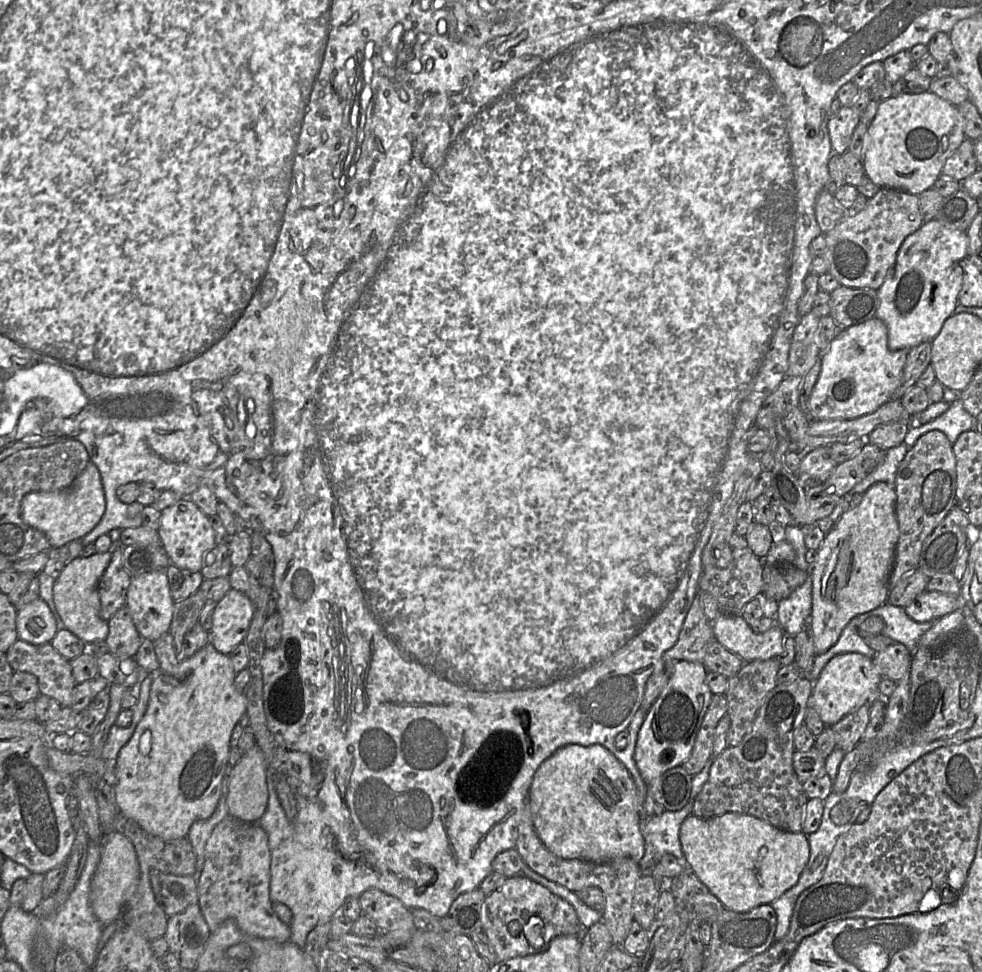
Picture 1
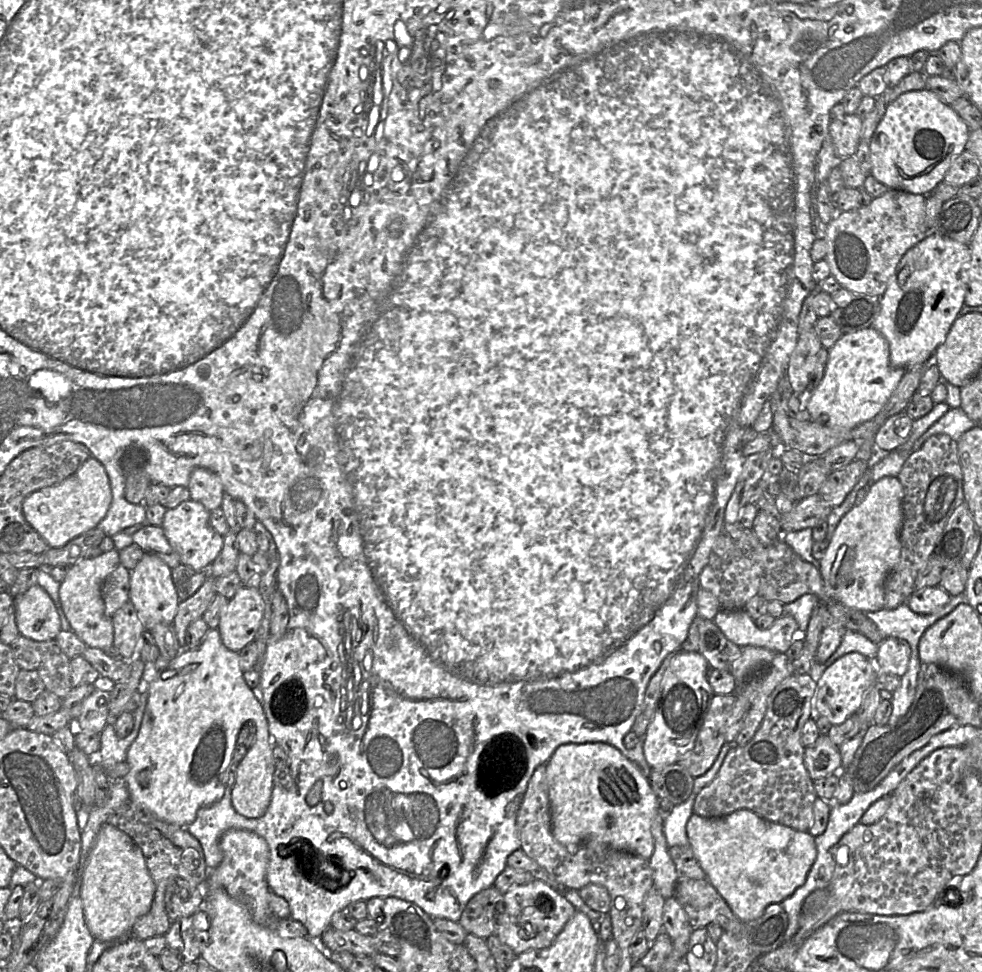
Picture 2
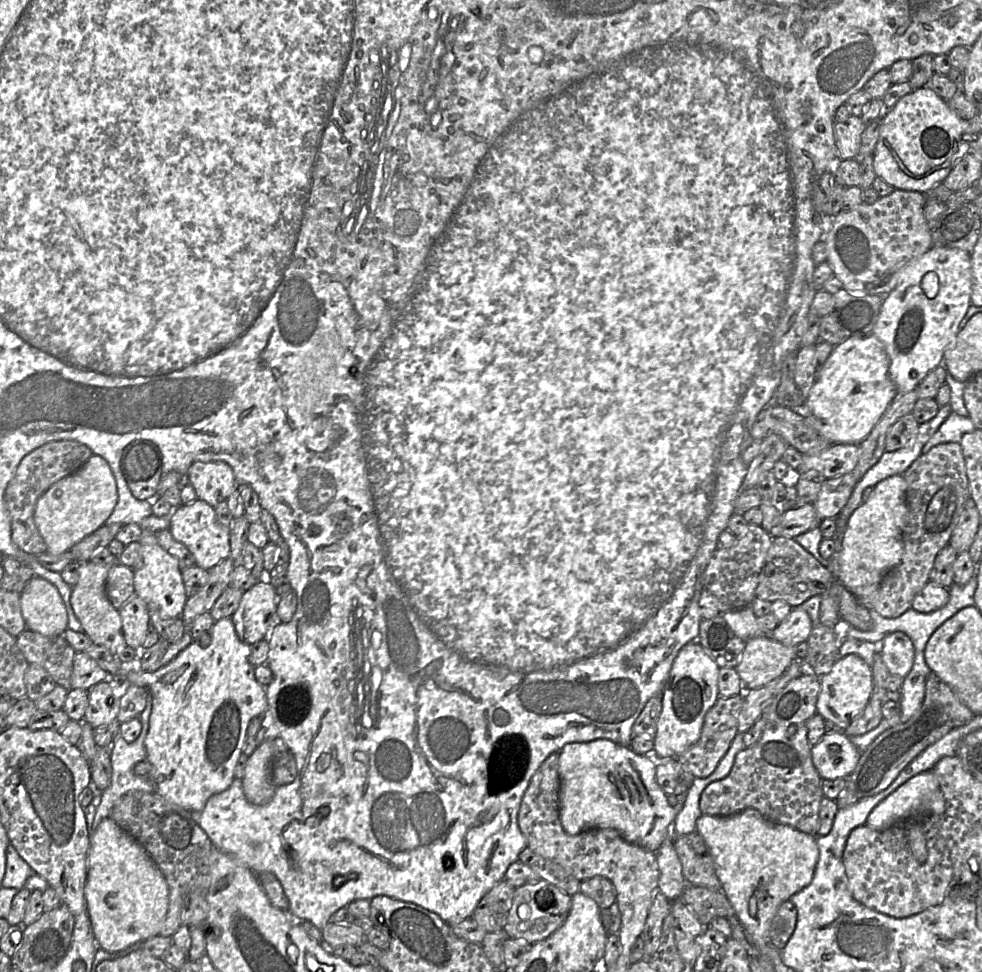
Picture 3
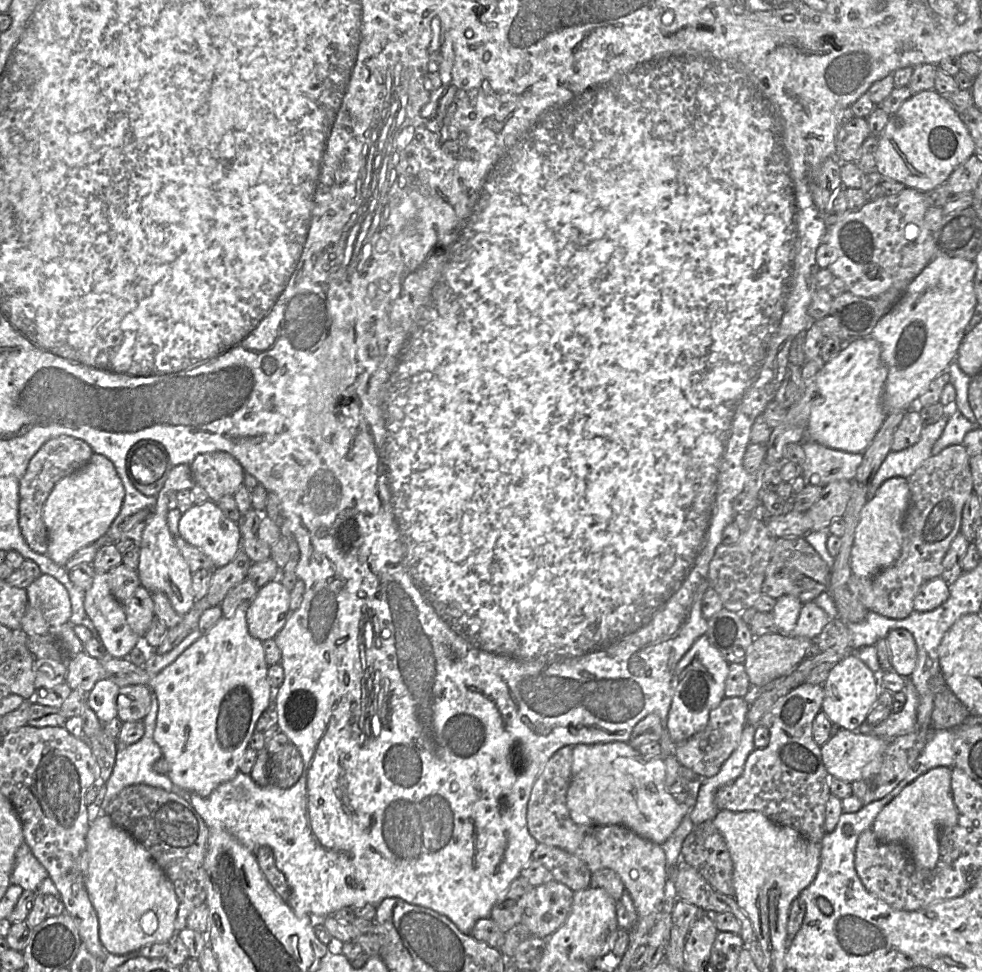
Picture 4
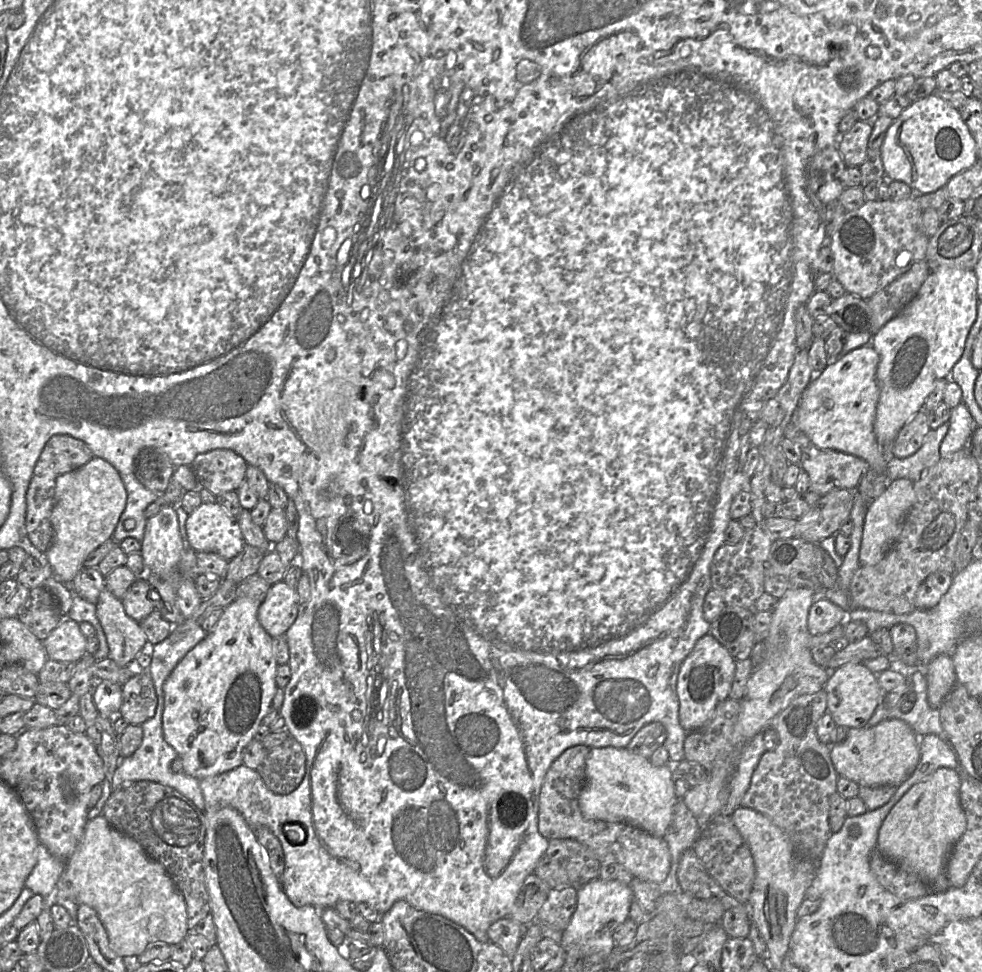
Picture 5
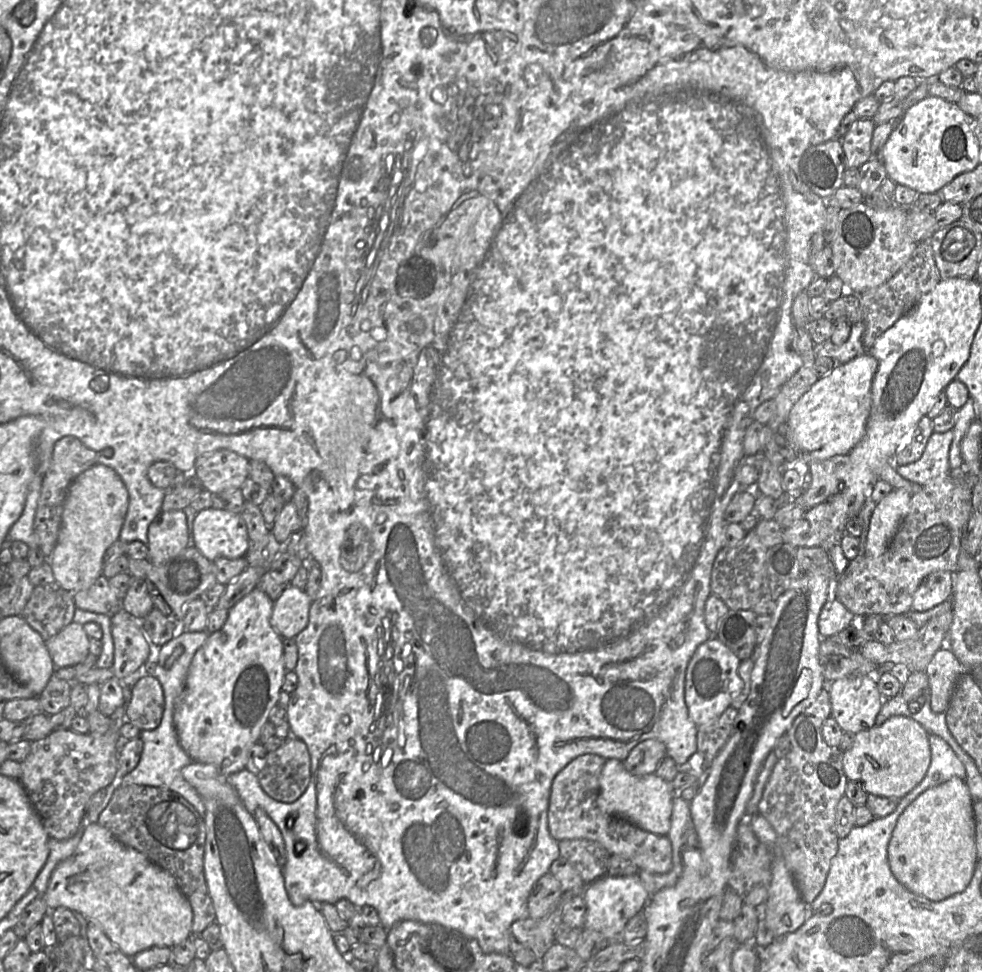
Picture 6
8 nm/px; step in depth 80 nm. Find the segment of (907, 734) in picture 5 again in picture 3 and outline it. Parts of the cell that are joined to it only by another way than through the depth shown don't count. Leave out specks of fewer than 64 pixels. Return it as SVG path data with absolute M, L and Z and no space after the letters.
M838 730L834 733L826 733L820 742L811 748L813 764L822 779L847 779L854 771L861 751L853 744L851 738L844 731Z

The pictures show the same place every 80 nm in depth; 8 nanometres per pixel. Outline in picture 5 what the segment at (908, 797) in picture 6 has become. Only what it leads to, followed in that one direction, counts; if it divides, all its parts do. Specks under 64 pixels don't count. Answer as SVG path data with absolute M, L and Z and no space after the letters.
M934 734L921 737L920 760L910 777L899 785L890 802L895 804L916 783L923 781L939 768L957 770L959 761L952 746L944 739Z

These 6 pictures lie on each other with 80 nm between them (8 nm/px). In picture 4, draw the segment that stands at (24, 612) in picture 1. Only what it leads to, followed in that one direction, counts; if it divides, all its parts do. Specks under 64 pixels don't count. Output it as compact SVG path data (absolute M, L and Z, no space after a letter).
M42 574L26 588L28 605L39 609L51 628L67 623L71 601L66 588L54 577Z

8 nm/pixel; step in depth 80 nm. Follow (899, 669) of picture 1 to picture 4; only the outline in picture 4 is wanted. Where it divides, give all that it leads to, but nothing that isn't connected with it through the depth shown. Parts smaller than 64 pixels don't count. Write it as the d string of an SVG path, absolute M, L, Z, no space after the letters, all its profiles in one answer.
M906 629L891 630L886 636L890 651L891 669L909 678L917 662L917 647L913 635Z

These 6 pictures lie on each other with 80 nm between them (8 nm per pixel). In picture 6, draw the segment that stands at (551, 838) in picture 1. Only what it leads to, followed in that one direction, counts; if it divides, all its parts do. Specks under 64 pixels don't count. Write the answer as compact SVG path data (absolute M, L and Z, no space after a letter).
M611 758L605 761L599 784L597 805L602 812L625 819L647 832L667 836L675 795L671 783L656 774L633 775L625 769L622 761Z

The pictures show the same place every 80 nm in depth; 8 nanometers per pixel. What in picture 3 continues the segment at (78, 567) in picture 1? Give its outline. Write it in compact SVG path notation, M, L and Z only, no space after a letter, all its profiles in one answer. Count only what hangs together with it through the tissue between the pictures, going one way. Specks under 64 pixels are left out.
M91 561L81 563L78 581L72 586L70 603L83 632L91 642L103 646L112 655L116 655L119 650L126 647L126 642L119 610L113 607L106 594L106 580L113 566L114 564L99 565Z

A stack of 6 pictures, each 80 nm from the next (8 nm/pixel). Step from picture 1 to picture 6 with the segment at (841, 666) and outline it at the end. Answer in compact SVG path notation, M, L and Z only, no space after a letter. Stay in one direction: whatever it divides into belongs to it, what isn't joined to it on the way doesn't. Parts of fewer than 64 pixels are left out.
M855 675L827 684L831 716L843 732L857 734L872 728L884 698L874 676Z

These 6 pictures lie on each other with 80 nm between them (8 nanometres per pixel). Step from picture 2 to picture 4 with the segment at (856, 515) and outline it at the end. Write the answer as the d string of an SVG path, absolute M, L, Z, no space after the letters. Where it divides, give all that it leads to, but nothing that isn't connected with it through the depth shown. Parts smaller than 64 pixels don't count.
M893 477L883 482L873 498L868 500L860 512L859 523L851 548L851 573L858 577L872 577L890 567L902 550L903 520L910 500L908 481Z

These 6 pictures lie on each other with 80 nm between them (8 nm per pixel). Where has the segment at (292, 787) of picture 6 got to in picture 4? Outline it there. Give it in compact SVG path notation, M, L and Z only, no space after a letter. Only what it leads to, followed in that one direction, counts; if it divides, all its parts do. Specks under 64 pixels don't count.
M290 742L281 751L270 755L268 764L269 785L280 789L289 789L299 781L303 768L301 753Z

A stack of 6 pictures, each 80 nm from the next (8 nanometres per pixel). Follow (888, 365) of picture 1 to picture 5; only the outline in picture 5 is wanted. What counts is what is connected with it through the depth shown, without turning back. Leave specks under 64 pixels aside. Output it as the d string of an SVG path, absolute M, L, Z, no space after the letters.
M871 344L854 349L830 364L822 371L815 372L814 379L807 388L798 408L797 429L803 432L818 448L835 450L863 459L871 473L884 475L888 460L893 456L891 446L884 450L877 442L874 430L879 399L876 372L879 354Z

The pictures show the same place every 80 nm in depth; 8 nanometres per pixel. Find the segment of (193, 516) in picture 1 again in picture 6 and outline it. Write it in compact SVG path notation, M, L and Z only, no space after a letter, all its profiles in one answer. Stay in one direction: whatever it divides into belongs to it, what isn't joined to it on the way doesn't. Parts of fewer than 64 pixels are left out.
M208 508L197 513L193 522L194 547L209 561L245 557L249 548L246 523L241 514Z

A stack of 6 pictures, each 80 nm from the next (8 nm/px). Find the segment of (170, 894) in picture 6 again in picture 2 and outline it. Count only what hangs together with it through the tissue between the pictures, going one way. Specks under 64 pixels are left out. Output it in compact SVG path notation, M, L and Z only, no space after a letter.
M105 823L82 869L79 866L80 897L86 925L95 940L112 944L131 935L136 920L147 914L155 884L140 848L125 833Z

